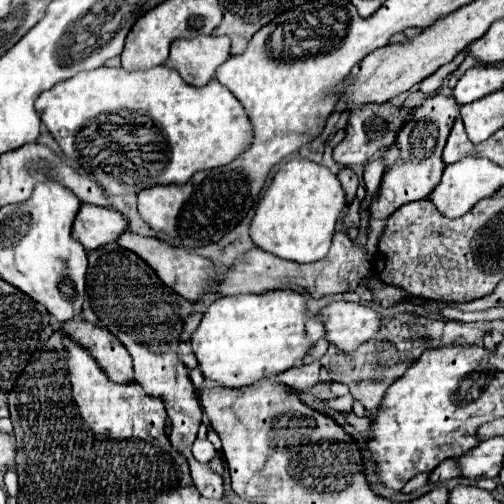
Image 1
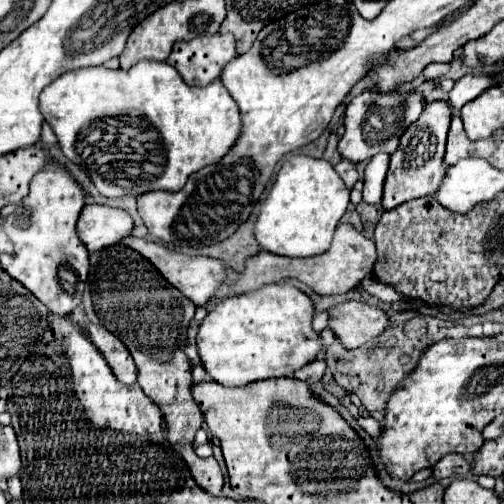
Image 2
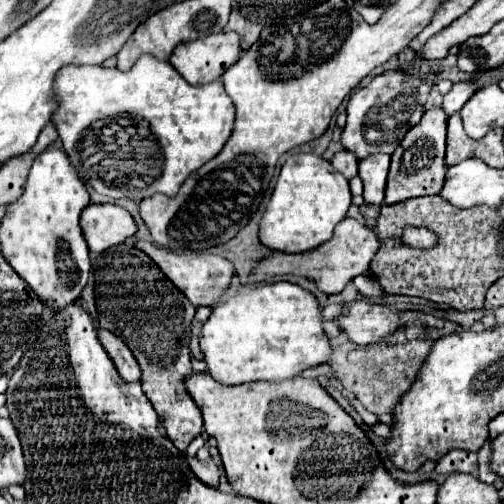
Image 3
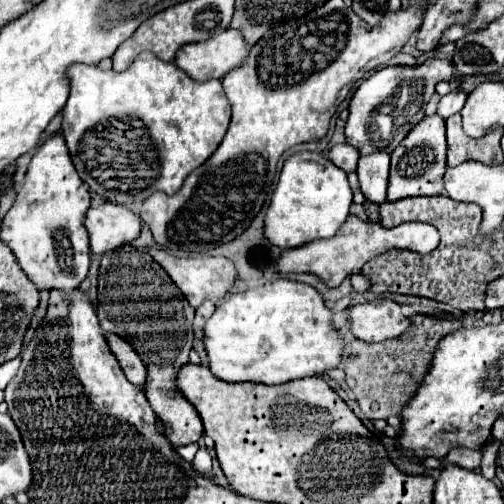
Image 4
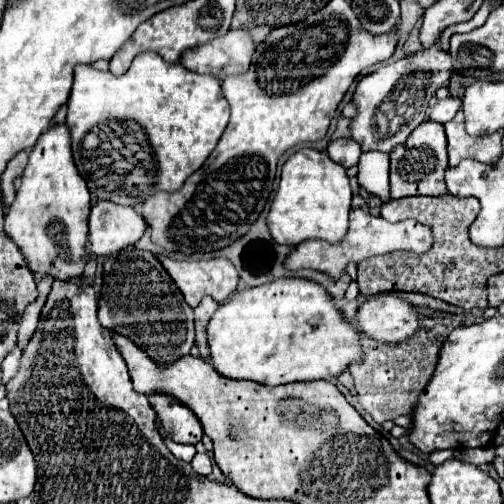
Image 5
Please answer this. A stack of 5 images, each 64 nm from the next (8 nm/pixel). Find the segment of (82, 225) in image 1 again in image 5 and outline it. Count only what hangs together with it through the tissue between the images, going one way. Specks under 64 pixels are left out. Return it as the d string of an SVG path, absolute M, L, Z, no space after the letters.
M96 202L90 218L90 252L96 256L110 256L126 246L132 246L146 232L146 222L130 206L118 206L114 202Z

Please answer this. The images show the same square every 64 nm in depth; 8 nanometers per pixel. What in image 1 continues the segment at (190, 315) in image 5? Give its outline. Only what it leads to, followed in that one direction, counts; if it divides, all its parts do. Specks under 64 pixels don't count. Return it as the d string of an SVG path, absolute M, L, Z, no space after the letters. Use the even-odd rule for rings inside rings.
M116 242L90 250L88 262L86 292L94 314L102 326L116 334L130 352L134 360L134 380L148 394L164 400L168 418L172 422L170 442L186 456L202 422L200 400L188 378L190 370L184 368L176 356L176 346L180 346L180 328L184 326L184 318L192 314L192 302L168 290L144 260L140 260L134 252L118 246ZM192 452L190 456L186 456L188 462L190 462L190 470L192 470L192 480L198 488L198 492L202 496L208 496L208 498L224 498L224 490L222 490L222 478L216 476L208 464L200 464L192 458Z

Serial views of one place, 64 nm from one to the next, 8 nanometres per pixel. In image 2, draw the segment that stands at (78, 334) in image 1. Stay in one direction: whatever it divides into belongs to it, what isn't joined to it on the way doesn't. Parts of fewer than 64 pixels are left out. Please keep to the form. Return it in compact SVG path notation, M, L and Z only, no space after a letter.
M86 324L84 332L86 332L88 340L100 350L100 354L104 356L112 374L116 376L116 380L122 384L134 384L136 366L134 366L134 360L132 360L128 348L124 348L124 344L112 332L108 332L104 326Z

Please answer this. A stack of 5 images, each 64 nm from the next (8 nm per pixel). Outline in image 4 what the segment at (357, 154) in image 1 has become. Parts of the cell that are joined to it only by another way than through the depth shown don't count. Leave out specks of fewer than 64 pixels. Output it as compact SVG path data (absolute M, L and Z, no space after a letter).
M432 58L422 66L398 66L374 72L358 86L350 100L350 116L344 130L346 142L360 154L394 152L394 148L406 138L406 134L424 118L424 108L434 94L434 86L442 80L450 80L452 70L454 66L450 62Z

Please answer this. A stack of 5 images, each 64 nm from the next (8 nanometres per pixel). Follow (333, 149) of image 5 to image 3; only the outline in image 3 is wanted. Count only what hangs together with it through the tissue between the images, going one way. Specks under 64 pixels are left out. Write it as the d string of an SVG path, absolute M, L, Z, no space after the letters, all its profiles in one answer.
M340 150L334 158L332 158L332 166L346 178L352 180L358 174L358 160L352 156L352 152L348 150Z

